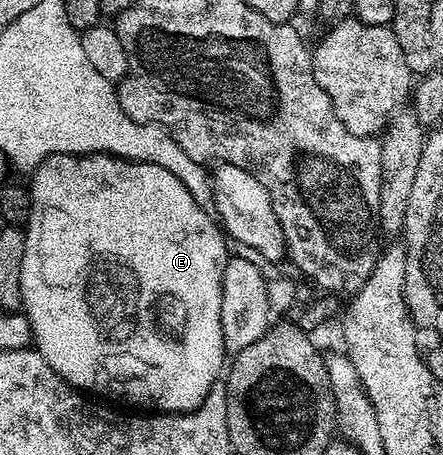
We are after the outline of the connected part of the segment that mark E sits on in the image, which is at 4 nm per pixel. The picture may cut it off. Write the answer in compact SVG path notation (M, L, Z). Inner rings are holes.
M94 152L87 156L72 156L61 154L59 156L48 156L38 168L32 169L33 181L27 184L29 189L29 218L24 225L25 253L23 254L23 266L19 274L19 286L21 287L21 308L25 317L31 322L33 331L33 344L35 350L59 374L68 382L72 388L76 388L85 394L92 394L97 398L110 396L113 400L122 400L125 404L134 404L137 410L156 410L157 412L194 412L200 404L205 401L205 395L218 383L217 375L222 375L227 364L227 353L225 350L225 339L223 338L223 322L221 321L221 307L223 306L223 270L227 259L225 252L226 237L222 229L215 223L214 217L209 216L201 209L201 204L189 193L189 188L182 177L171 174L171 170L163 170L158 164L148 164L142 160L122 160L120 156L107 156L104 152Z

